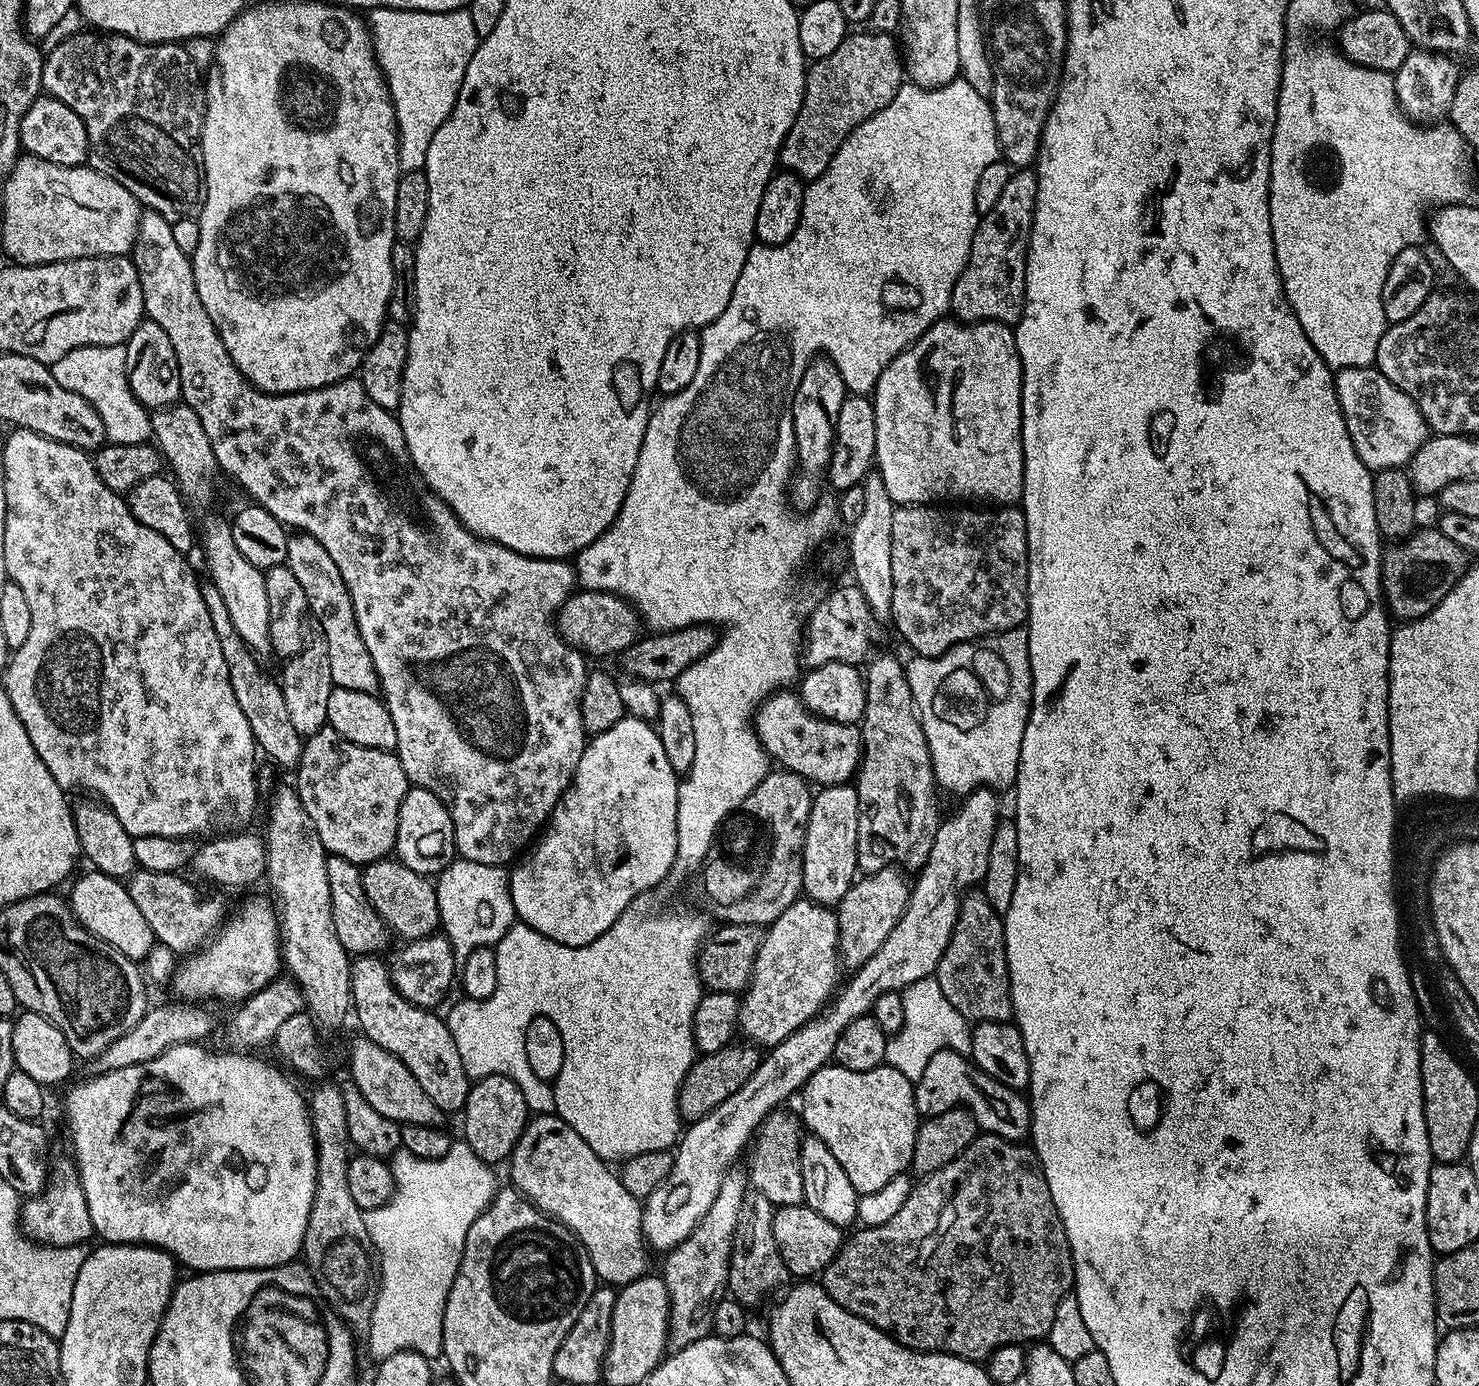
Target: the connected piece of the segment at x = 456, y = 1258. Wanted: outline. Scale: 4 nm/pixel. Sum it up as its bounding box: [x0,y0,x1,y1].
[363,1140,498,1361]

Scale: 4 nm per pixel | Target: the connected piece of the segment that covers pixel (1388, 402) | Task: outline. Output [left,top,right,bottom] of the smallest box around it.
[1335,368,1430,468]

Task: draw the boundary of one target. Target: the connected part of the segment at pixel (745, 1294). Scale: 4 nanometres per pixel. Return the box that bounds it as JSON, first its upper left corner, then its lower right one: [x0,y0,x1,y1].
[727,1190,789,1305]

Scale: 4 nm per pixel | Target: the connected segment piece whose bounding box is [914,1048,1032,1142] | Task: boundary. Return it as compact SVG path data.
M947 1048L934 1054L922 1078L915 1081L916 1108L921 1117L937 1116L951 1108L967 1108L975 1118L977 1125L987 1135L1001 1136L1007 1140L1024 1142L1029 1139L1032 1130L1032 1105L1023 1091L1002 1086L990 1074L977 1068L963 1052Z

